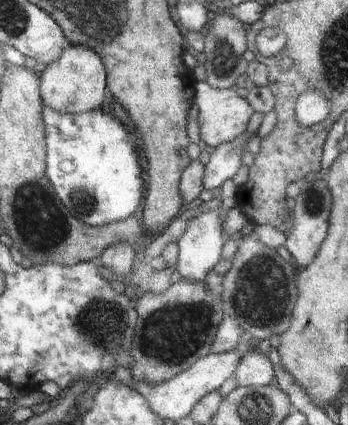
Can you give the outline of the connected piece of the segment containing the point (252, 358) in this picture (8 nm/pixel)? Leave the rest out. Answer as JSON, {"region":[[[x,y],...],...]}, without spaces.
{"region":[[[261,352],[247,355],[235,371],[239,386],[270,386],[275,384],[275,373],[271,361]]]}

